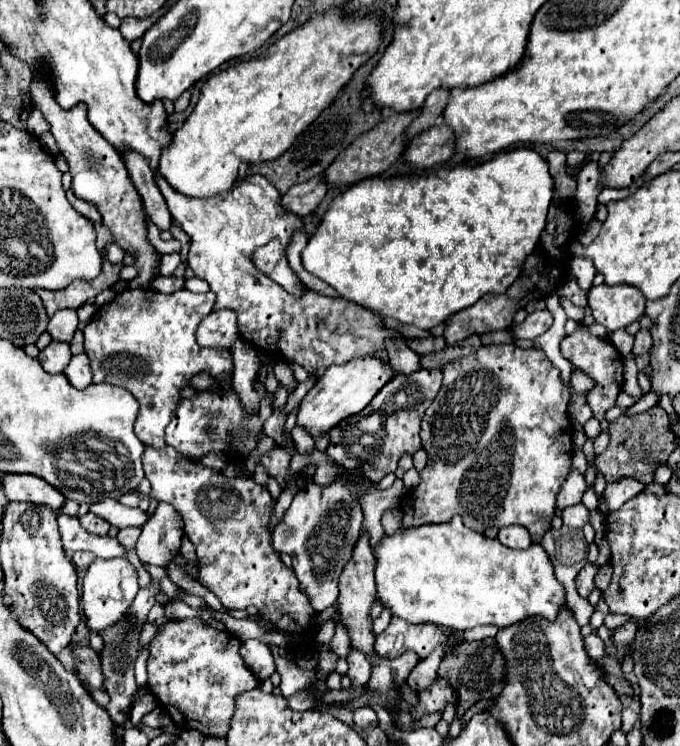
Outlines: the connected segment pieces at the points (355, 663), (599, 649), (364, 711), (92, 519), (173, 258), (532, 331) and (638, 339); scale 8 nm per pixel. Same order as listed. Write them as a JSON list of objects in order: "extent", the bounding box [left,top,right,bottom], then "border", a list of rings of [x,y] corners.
[{"extent":[347,650,371,688],"border":[[[351,650],[349,656],[347,656],[347,662],[349,662],[347,676],[351,678],[351,686],[353,688],[363,688],[369,680],[369,674],[371,674],[371,670],[369,670],[371,666],[369,666],[365,654],[359,652],[359,650]]]},{"extent":[585,632,605,660],"border":[[[595,632],[585,638],[585,652],[587,652],[593,660],[599,660],[599,658],[605,656],[605,644],[603,644],[603,640],[601,640]]]},{"extent":[353,708,377,730],"border":[[[359,708],[355,710],[353,714],[353,722],[363,728],[363,730],[369,730],[369,728],[375,728],[377,726],[377,712],[371,710],[371,708]]]},{"extent":[79,514,109,536],"border":[[[85,514],[85,516],[81,516],[79,518],[79,522],[81,522],[81,526],[89,532],[89,534],[95,534],[95,536],[105,536],[107,532],[109,532],[109,526],[107,526],[107,522],[103,522],[103,520],[99,520],[95,514]]]},{"extent":[159,252,181,276],"border":[[[173,252],[170,254],[164,254],[161,259],[159,272],[163,276],[173,275],[173,272],[181,263],[179,253]]]},{"extent":[511,308,553,340],"border":[[[545,308],[545,310],[537,310],[537,312],[529,314],[521,324],[513,326],[511,332],[513,332],[515,338],[535,340],[535,338],[541,336],[551,324],[553,324],[553,314]]]},{"extent":[633,330,651,356],"border":[[[639,330],[635,334],[635,346],[633,346],[633,354],[641,356],[645,352],[649,352],[651,348],[651,334],[647,334],[647,330]]]}]

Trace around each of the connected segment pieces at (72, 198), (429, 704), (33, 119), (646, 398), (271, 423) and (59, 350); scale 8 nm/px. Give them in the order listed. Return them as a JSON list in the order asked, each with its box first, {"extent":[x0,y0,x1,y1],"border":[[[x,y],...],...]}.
[{"extent":[66,189,102,224],"border":[[[71,189],[66,191],[66,197],[71,203],[71,205],[73,204],[73,207],[79,213],[83,214],[84,216],[87,216],[96,224],[102,224],[101,214],[99,213],[95,205],[80,198],[77,198],[77,196],[75,196],[74,193],[72,193]]]},{"extent":[411,678,455,720],"border":[[[439,678],[439,682],[435,682],[429,690],[419,692],[419,698],[421,702],[415,708],[411,708],[411,714],[415,720],[419,720],[423,714],[429,714],[429,712],[443,712],[445,704],[455,700],[455,690],[451,690],[445,678]]]},{"extent":[27,110,49,136],"border":[[[33,110],[33,114],[29,116],[27,124],[29,124],[29,132],[31,132],[31,134],[35,134],[35,136],[39,136],[39,134],[43,134],[43,132],[47,132],[47,130],[49,130],[49,126],[47,126],[45,118],[43,118],[37,110]]]},{"extent":[623,392,658,417],"border":[[[649,392],[646,395],[642,396],[641,399],[634,405],[627,408],[623,415],[629,417],[635,416],[655,406],[657,404],[657,401],[658,401],[657,395],[654,394],[653,392]]]},{"extent":[263,414,285,446],"border":[[[273,414],[273,416],[263,424],[263,430],[265,430],[265,434],[271,436],[275,442],[279,442],[281,446],[285,446],[283,426],[285,426],[285,418],[281,418],[281,414]]]},{"extent":[39,340,71,374],"border":[[[53,340],[45,350],[41,350],[39,354],[39,362],[41,366],[49,372],[49,374],[59,374],[65,370],[65,366],[71,360],[71,348],[69,342],[57,342]]]}]

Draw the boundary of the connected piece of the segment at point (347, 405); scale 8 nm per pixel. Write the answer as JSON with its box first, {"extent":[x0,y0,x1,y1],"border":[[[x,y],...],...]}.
{"extent":[297,358,393,438],"border":[[[355,358],[343,366],[329,366],[323,378],[315,382],[315,386],[299,404],[297,426],[305,428],[311,438],[329,434],[341,420],[359,414],[391,378],[393,370],[389,366],[383,366],[383,362],[379,362],[377,358]]]}

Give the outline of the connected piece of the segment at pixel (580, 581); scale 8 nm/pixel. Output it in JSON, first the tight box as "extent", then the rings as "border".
{"extent":[577,564,599,598],"border":[[[587,564],[579,574],[577,574],[577,592],[587,598],[593,590],[595,590],[595,574],[597,574],[599,566],[597,564]]]}

